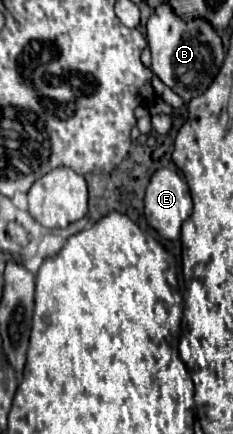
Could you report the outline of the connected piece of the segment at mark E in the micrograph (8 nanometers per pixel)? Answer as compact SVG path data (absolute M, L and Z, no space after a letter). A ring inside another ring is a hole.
M160 168L150 178L144 198L144 214L148 224L166 240L176 240L184 220L192 214L192 198L188 184L168 168Z

